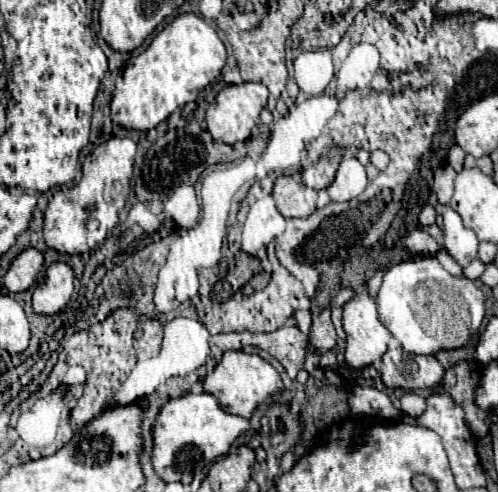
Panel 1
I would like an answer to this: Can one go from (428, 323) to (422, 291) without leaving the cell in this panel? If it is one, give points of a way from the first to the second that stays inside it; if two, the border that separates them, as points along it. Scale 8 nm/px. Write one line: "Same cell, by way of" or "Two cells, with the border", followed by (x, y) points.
Same cell, by way of (422, 319)

